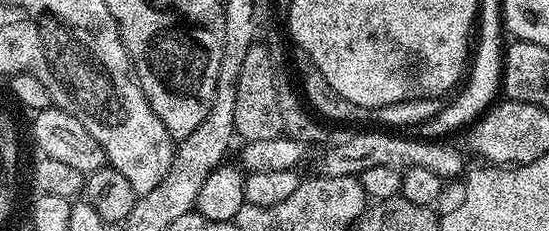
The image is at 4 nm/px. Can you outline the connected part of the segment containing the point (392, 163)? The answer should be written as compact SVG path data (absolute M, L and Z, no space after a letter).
M355 133L352 137L345 138L340 145L324 151L318 172L325 177L359 177L369 167L391 167L400 171L411 167L425 167L442 179L448 179L464 172L464 150L447 144L451 143L444 143L439 139L424 139L418 135L398 137L395 133Z

